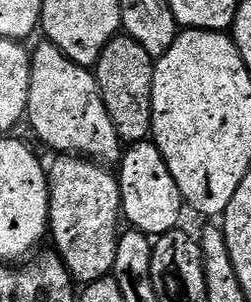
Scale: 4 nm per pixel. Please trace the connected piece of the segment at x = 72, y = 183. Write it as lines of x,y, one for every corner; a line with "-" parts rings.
62,154
59,155
57,159
58,161
56,161
55,164
52,166
49,165
48,168
48,179
50,181
50,222
48,225
48,232
49,235
52,237
52,240
54,236
55,245
53,244
53,247
56,249
58,255
62,257
62,261
64,261
64,263
66,264
66,269
70,271
71,276
74,277
75,281
77,281
79,285
85,286
87,284
91,284
92,282
96,282
97,280
103,280
105,276
111,275
111,273
113,273
114,271
114,263
116,262
116,250
118,249
118,238
120,235
120,227
118,228
118,220
120,224
120,217
122,216
122,195
120,194
120,186
118,185
117,175
115,175
113,171
109,172
109,170
106,169
109,167
103,166
101,163
95,162
89,158
83,158
77,154

